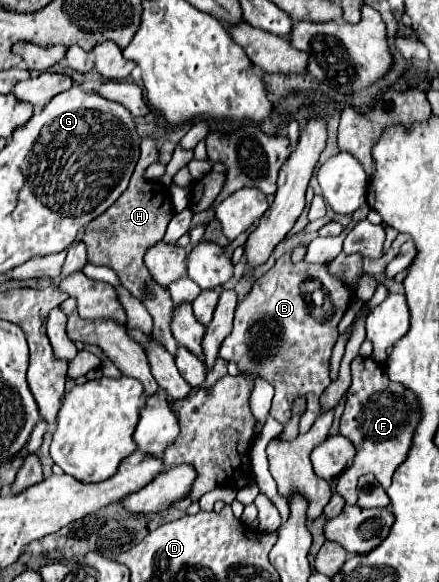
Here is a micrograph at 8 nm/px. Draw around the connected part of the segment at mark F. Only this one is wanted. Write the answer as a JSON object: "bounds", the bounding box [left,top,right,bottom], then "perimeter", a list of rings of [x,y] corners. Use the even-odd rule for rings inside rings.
{"bounds":[337,356,421,504],"perimeter":[[[357,356],[351,362],[353,382],[347,390],[345,410],[341,416],[341,434],[349,438],[357,450],[353,464],[337,478],[337,492],[345,498],[347,504],[357,502],[357,480],[363,474],[375,474],[383,488],[391,486],[391,476],[407,458],[411,450],[411,440],[415,426],[421,420],[421,410],[417,396],[399,382],[389,380],[385,366],[377,364],[373,358]],[[381,394],[381,400],[373,400]]]}

